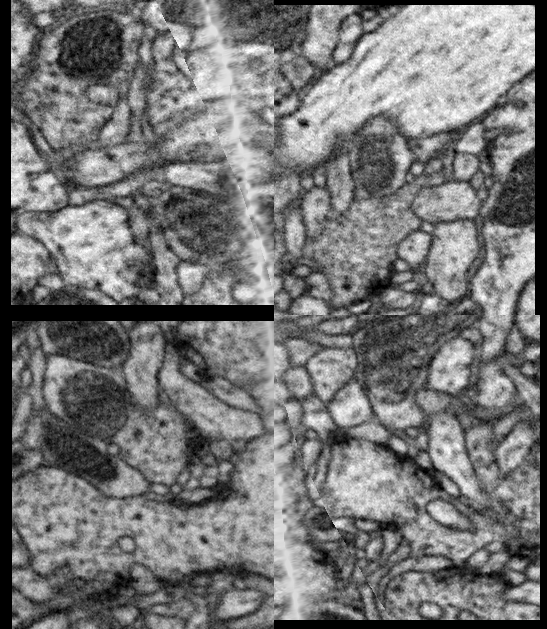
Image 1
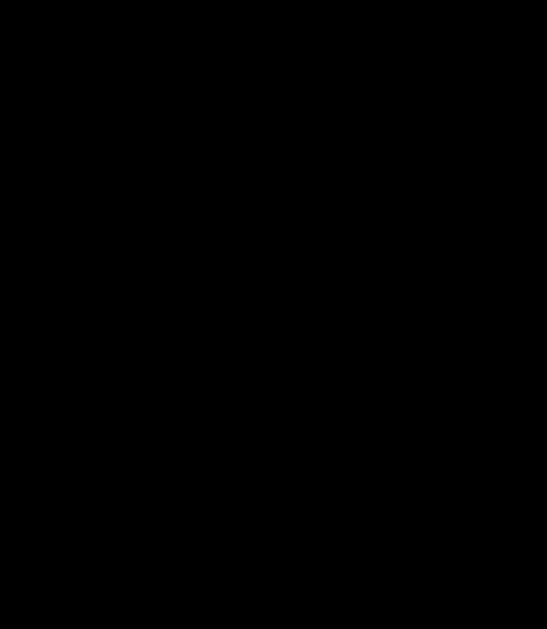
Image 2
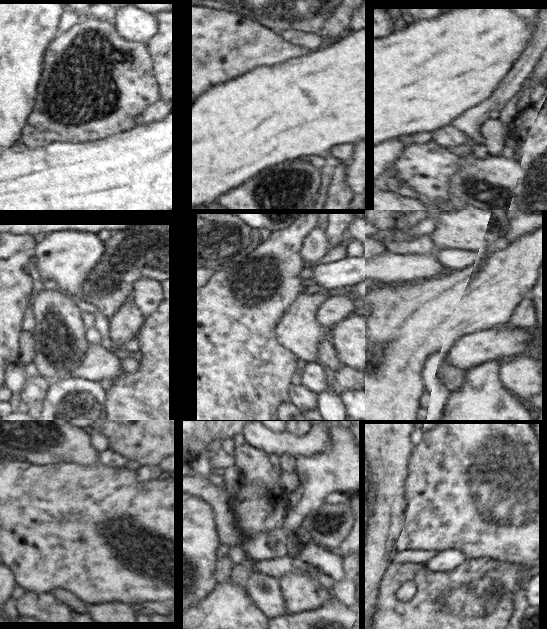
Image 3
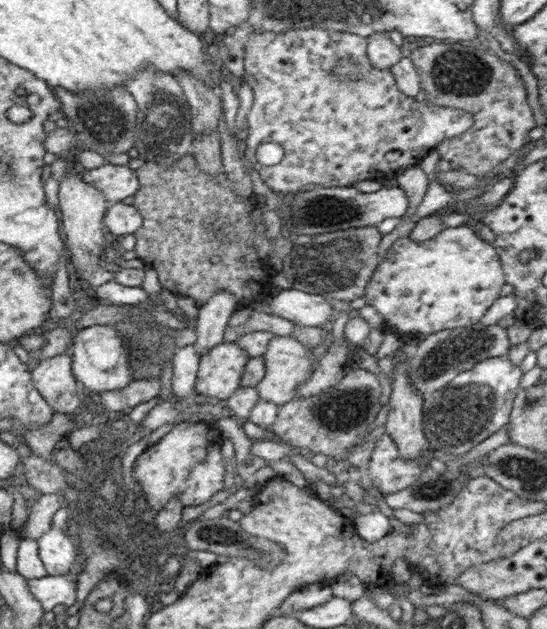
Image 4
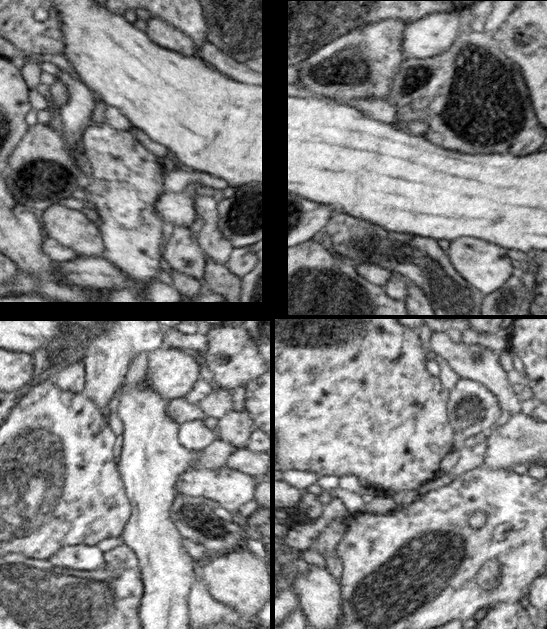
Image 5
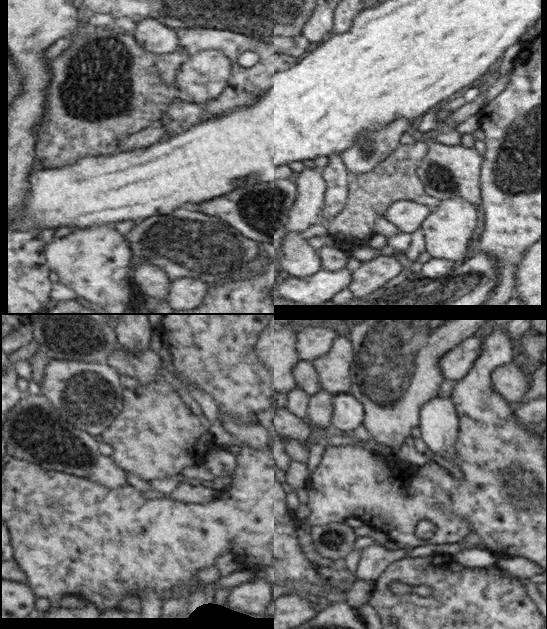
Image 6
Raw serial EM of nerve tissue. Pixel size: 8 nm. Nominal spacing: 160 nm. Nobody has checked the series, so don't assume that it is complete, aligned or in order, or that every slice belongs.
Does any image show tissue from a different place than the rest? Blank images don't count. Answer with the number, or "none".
none

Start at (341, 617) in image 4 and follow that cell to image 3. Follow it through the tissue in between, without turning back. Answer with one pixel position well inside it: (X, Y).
(266, 593)

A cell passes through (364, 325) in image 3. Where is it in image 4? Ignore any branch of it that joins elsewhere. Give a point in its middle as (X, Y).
(221, 369)

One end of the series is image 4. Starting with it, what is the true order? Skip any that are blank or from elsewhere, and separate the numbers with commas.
4, 1, 6, 3, 5

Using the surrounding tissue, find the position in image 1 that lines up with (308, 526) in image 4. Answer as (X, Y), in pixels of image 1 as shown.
(243, 514)

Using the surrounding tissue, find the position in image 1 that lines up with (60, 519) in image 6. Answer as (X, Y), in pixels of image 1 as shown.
(64, 519)

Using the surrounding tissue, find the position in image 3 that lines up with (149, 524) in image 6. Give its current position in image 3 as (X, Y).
(145, 512)

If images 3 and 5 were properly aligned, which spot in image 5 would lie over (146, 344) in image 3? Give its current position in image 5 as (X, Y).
(392, 351)

